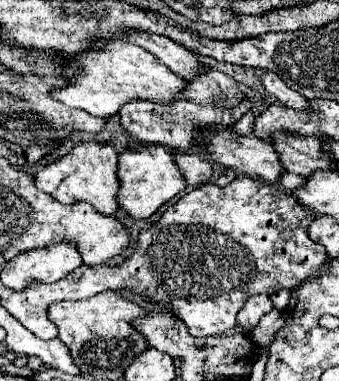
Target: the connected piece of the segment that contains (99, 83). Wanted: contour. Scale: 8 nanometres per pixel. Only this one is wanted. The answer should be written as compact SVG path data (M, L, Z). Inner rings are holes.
M124 40L124 44L112 44L112 52L100 52L100 56L96 56L94 52L84 52L78 56L80 56L80 68L82 68L80 76L76 76L76 80L72 80L72 84L68 88L52 90L52 98L64 102L70 108L80 108L98 118L116 116L120 112L120 108L132 100L150 100L150 102L170 104L170 102L178 100L180 92L186 88L186 82L180 76L176 76L168 66L164 66L154 54L150 54L148 50L134 46L126 40Z

